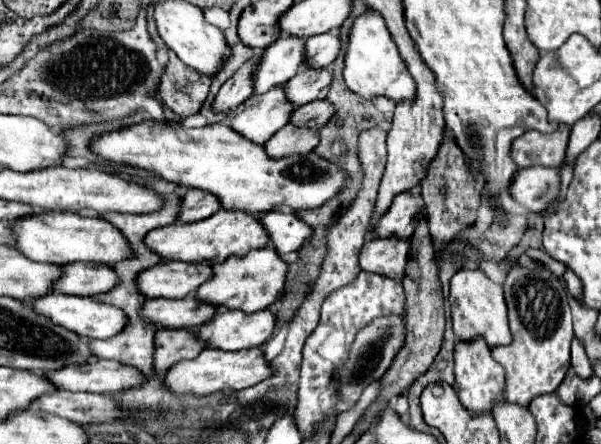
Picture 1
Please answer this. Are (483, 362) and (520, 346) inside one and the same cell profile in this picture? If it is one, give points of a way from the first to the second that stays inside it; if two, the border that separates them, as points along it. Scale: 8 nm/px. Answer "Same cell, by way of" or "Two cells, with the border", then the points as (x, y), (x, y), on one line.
Two cells, with the border (491, 349), (491, 355), (494, 357), (494, 360), (497, 360), (500, 364), (502, 364), (505, 370), (505, 388), (503, 389), (505, 401)

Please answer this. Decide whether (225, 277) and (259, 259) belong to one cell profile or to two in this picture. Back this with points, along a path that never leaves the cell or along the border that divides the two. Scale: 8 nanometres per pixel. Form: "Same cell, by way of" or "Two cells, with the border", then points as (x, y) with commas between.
Same cell, by way of (242, 266)

